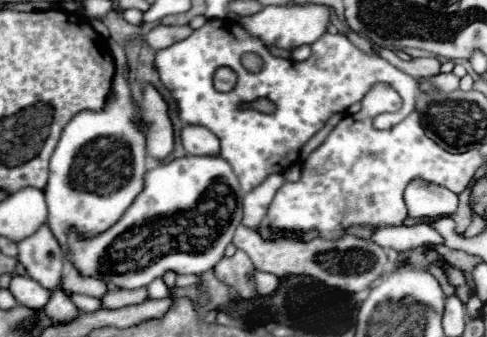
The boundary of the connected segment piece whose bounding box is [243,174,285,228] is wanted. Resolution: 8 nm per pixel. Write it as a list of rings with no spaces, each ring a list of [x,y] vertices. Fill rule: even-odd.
[[[273,174],[269,176],[261,186],[251,190],[243,198],[243,224],[247,228],[257,228],[265,220],[267,208],[275,196],[275,192],[285,184],[283,174]]]

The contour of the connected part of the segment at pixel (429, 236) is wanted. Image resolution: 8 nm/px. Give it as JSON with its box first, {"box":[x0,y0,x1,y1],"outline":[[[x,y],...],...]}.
{"box":[371,224,443,250],"outline":[[[415,224],[415,226],[385,226],[377,228],[371,236],[375,244],[381,248],[393,248],[393,250],[411,250],[419,246],[439,246],[443,244],[443,236],[435,232],[429,224]]]}

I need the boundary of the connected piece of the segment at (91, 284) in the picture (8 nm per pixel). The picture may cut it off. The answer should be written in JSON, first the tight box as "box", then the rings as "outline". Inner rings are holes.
{"box":[63,266,107,296],"outline":[[[71,266],[67,270],[67,274],[63,276],[63,292],[69,296],[73,292],[77,294],[87,294],[87,296],[101,296],[107,292],[107,286],[103,280],[93,278],[93,276],[83,276],[75,266]]]}

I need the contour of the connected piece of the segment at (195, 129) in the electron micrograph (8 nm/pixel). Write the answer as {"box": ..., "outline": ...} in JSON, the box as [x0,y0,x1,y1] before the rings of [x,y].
{"box":[181,124,219,154],"outline":[[[187,124],[181,130],[181,144],[187,154],[219,154],[219,140],[205,126]]]}

